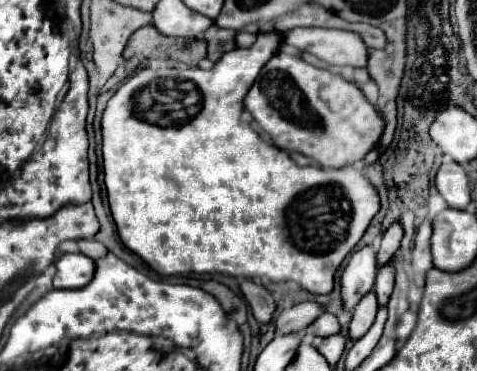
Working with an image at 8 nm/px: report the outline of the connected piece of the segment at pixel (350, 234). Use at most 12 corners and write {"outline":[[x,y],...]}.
{"outline":[[280,45],[144,67],[102,115],[110,213],[160,275],[330,293],[380,209],[242,101]]}

